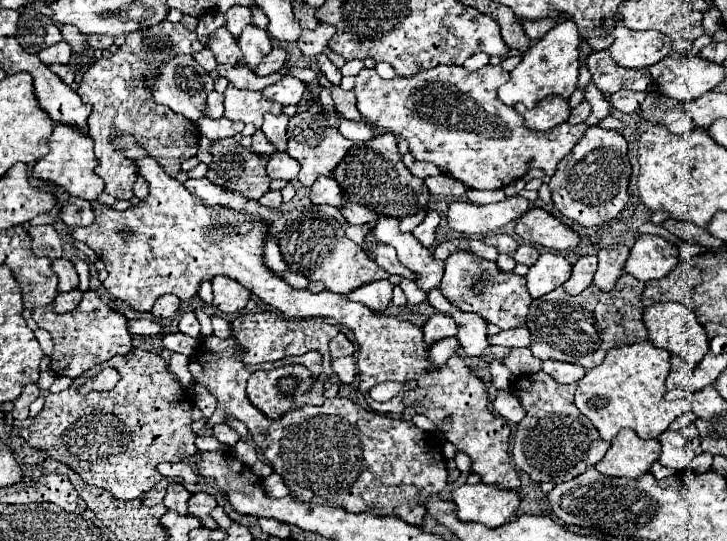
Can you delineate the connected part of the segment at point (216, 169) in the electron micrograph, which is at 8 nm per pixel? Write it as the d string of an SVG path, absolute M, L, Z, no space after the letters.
M232 137L214 141L210 153L214 161L208 165L206 179L212 183L238 191L248 199L260 199L270 189L270 177L266 175L268 155L256 155L250 149L238 151Z

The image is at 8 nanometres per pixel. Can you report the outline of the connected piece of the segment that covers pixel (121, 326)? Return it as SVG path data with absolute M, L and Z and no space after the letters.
M86 291L80 305L64 315L52 311L50 305L38 307L32 319L40 329L46 329L54 341L54 353L50 359L50 369L56 375L66 375L72 379L82 377L88 369L98 363L108 361L114 355L128 355L132 351L132 335L128 331L128 319L122 313L108 309L94 291Z

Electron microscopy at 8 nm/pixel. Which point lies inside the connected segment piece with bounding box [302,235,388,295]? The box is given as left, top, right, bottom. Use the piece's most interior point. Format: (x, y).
(345, 267)

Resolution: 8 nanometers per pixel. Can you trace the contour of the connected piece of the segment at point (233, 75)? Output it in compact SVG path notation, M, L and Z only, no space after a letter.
M286 63L282 69L274 71L272 75L266 75L266 77L258 77L248 65L240 65L240 67L226 67L226 65L220 65L218 67L218 75L226 77L234 87L238 89L250 89L250 91L262 91L264 87L272 85L272 83L278 83L278 79L284 79L288 75L288 67L290 63Z

